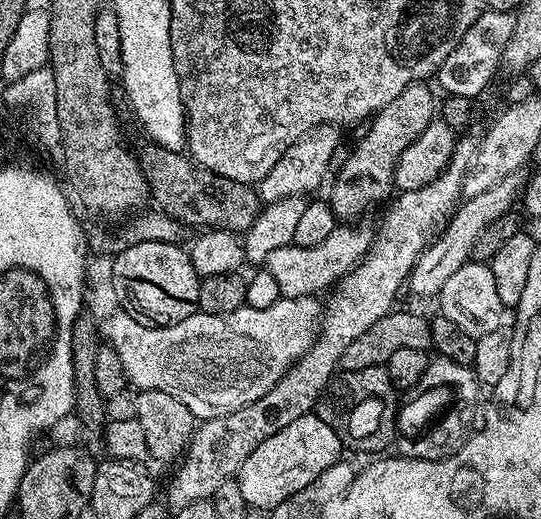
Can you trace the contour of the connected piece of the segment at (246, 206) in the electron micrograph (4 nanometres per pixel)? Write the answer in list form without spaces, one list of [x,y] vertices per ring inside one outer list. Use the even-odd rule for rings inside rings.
[[[145,142],[145,145],[139,148],[139,159],[143,174],[149,183],[150,195],[154,201],[157,199],[156,207],[165,215],[172,216],[178,225],[194,224],[197,230],[225,228],[228,232],[244,234],[259,218],[263,201],[258,196],[256,187],[252,184],[235,182],[231,178],[223,178],[205,168],[199,168],[184,151],[172,152],[166,148],[160,148],[158,144],[152,142]]]

